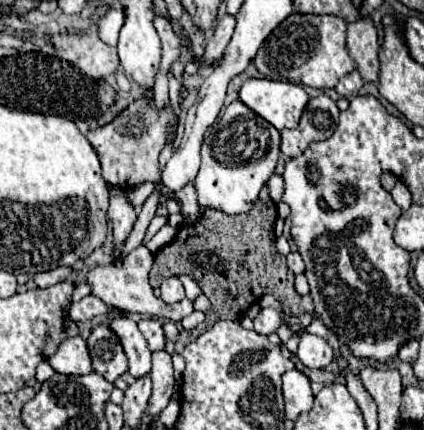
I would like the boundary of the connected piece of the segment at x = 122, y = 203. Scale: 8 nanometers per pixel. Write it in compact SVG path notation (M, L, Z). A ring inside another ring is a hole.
M122 191L110 199L108 217L110 217L112 227L114 227L114 241L116 241L114 255L116 255L116 261L120 261L122 259L122 245L136 223L136 211L134 211L132 203L128 201L126 191Z

